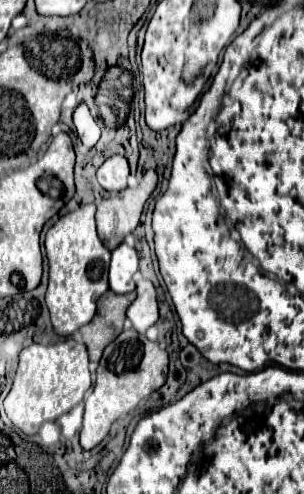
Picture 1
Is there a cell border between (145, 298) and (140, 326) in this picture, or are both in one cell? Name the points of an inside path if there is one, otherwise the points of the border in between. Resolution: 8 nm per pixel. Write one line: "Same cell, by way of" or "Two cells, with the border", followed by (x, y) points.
Same cell, by way of (138, 312)

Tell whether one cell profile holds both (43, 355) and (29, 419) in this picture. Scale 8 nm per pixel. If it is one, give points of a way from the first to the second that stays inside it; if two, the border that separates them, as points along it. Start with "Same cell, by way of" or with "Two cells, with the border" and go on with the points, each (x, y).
Same cell, by way of (44, 394)

